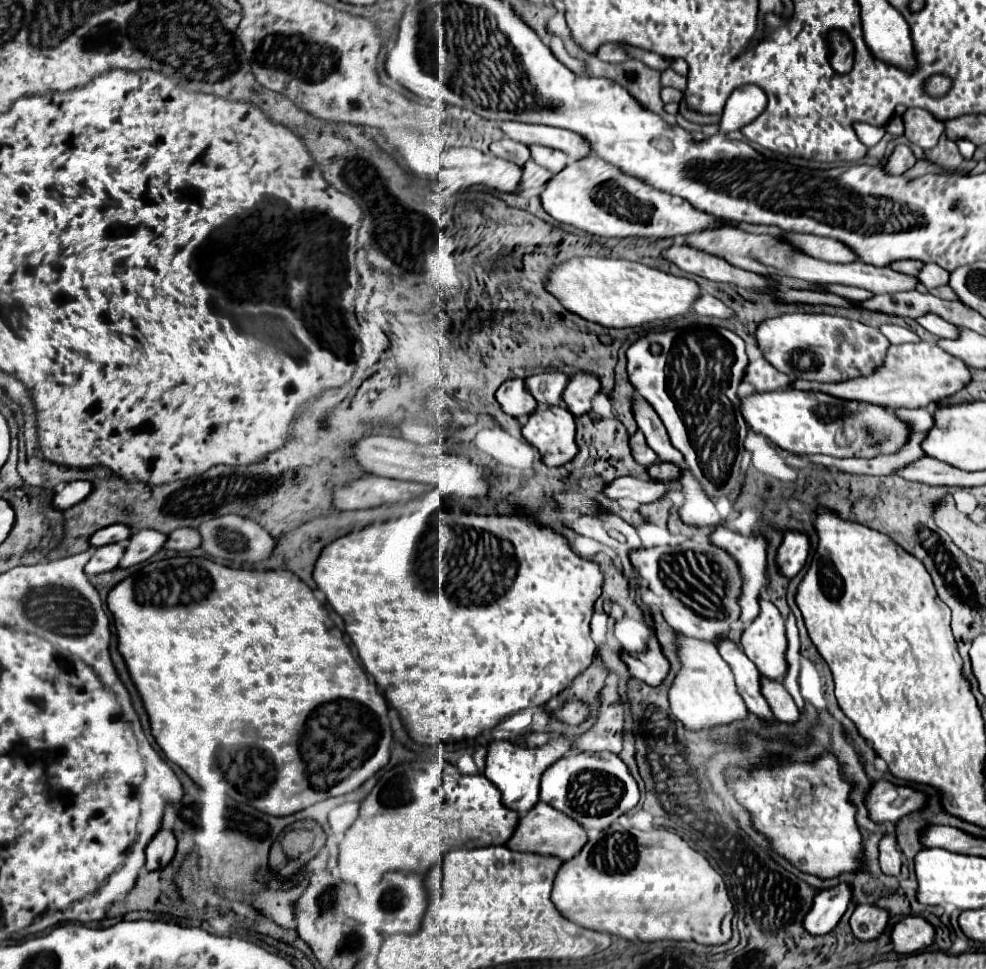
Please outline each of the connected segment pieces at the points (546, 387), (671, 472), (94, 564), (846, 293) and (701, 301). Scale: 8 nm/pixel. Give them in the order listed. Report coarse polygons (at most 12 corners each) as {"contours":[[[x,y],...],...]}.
{"contours":[[[565,372],[525,378],[539,404],[561,404],[569,382]],[[669,462],[649,466],[655,480],[671,482],[681,476],[681,470]],[[121,544],[95,548],[85,564],[93,576],[117,568]],[[825,286],[827,292],[849,300],[869,300],[869,290],[859,290],[855,286]],[[711,294],[695,300],[693,312],[729,318],[731,308]]]}

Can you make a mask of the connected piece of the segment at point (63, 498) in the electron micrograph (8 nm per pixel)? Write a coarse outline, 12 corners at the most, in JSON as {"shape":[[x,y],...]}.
{"shape":[[87,480],[69,482],[53,496],[55,510],[67,510],[91,492]]}

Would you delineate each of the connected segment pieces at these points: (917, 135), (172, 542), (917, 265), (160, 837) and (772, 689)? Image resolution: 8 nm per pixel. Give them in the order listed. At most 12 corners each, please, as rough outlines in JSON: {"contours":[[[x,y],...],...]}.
{"contours":[[[923,108],[903,114],[905,138],[923,150],[935,148],[945,130]],[[177,528],[167,536],[165,548],[193,550],[201,536],[195,528]],[[899,260],[891,268],[907,276],[917,276],[923,268],[919,260]],[[161,828],[147,844],[147,868],[167,866],[175,854],[175,836]],[[761,680],[779,722],[797,724],[799,710],[781,682]]]}

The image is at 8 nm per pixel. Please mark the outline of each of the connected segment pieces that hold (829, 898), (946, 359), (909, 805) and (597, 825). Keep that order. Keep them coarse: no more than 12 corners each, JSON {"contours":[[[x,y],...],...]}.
{"contours":[[[841,882],[815,894],[805,930],[831,932],[853,898]],[[929,342],[887,350],[869,376],[791,388],[883,408],[925,408],[969,384]],[[875,782],[865,806],[875,824],[897,822],[925,806],[925,794]],[[613,752],[547,768],[541,800],[585,830],[605,830],[639,802]]]}

